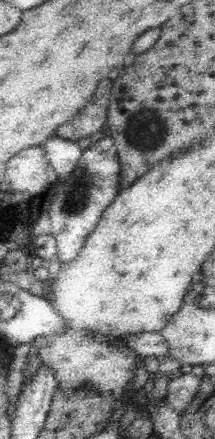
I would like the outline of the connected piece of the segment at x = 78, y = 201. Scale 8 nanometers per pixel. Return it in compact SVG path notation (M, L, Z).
M107 136L92 143L82 152L73 174L61 183L61 194L49 210L50 233L57 242L56 255L60 264L75 261L87 238L97 228L103 212L115 201L120 192L121 167L114 138Z

